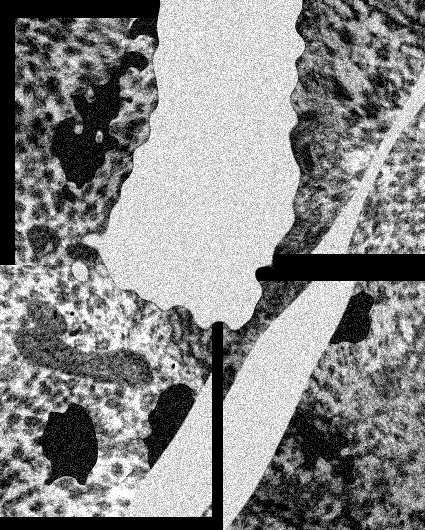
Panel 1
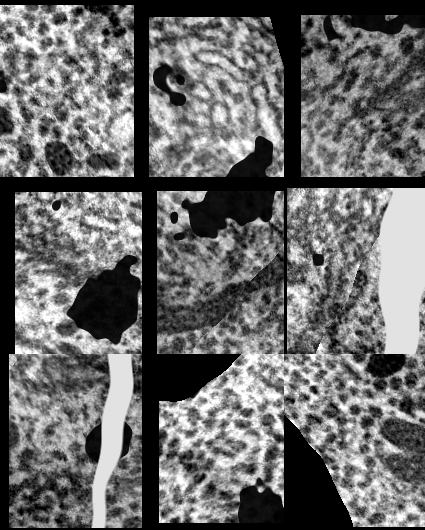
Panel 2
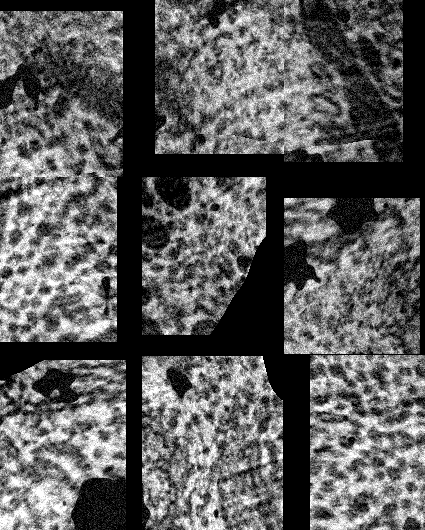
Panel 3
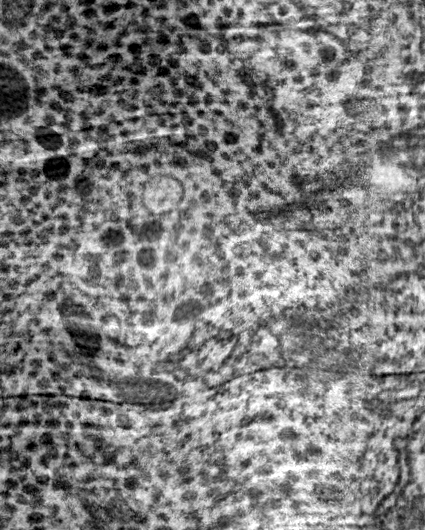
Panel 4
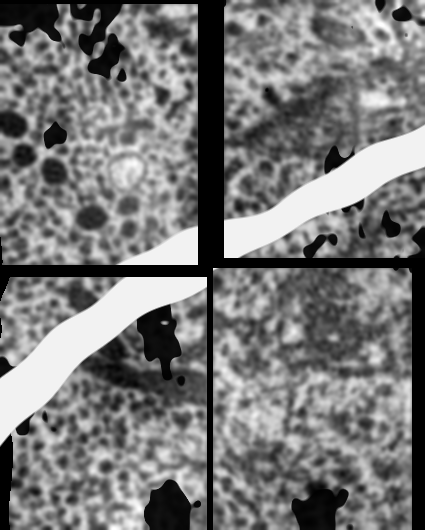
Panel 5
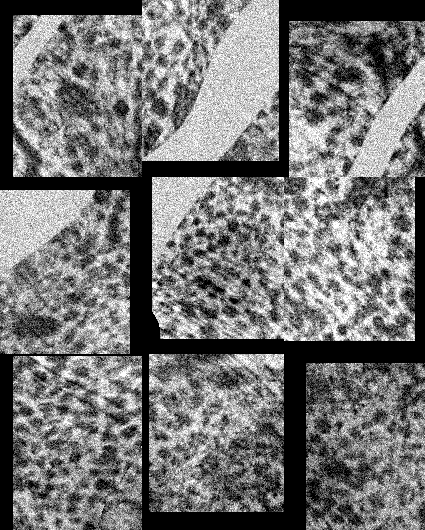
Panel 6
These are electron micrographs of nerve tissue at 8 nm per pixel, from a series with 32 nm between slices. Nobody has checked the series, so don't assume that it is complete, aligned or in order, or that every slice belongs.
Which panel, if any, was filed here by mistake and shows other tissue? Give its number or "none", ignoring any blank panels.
none

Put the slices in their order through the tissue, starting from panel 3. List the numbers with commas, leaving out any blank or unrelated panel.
3, 1, 2, 5, 4, 6

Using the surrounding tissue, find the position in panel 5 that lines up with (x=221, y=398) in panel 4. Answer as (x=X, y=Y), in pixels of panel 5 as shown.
(x=260, y=390)

